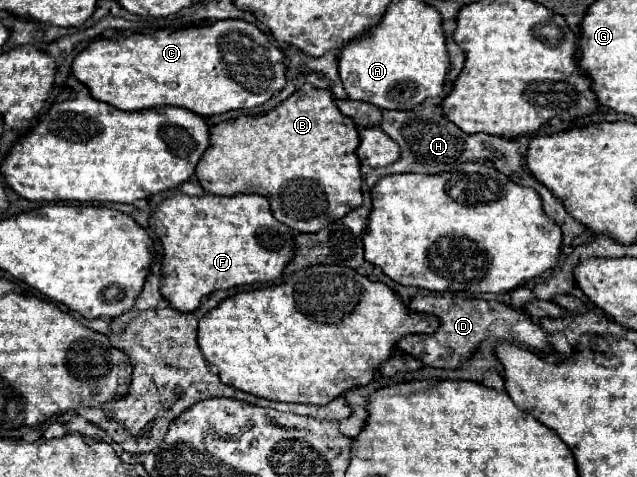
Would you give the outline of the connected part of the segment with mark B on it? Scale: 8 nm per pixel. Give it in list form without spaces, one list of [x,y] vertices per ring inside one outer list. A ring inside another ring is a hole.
[[[304,84],[290,98],[262,116],[240,116],[212,126],[210,148],[196,166],[196,176],[210,194],[262,194],[270,200],[272,212],[282,224],[300,232],[318,232],[346,216],[350,210],[362,206],[362,174],[356,156],[358,144],[358,126],[338,110],[334,96],[328,90]]]

